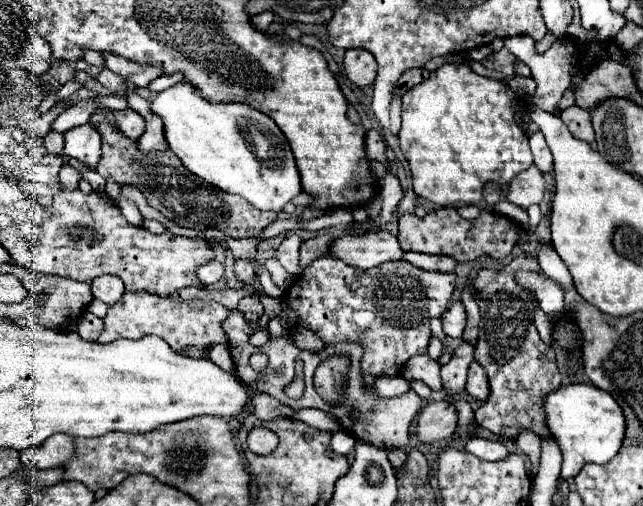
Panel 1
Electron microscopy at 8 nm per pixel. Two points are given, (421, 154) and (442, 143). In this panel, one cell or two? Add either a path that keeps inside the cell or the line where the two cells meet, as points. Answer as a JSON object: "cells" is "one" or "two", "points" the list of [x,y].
{"cells":"one","points":[[425,154]]}

